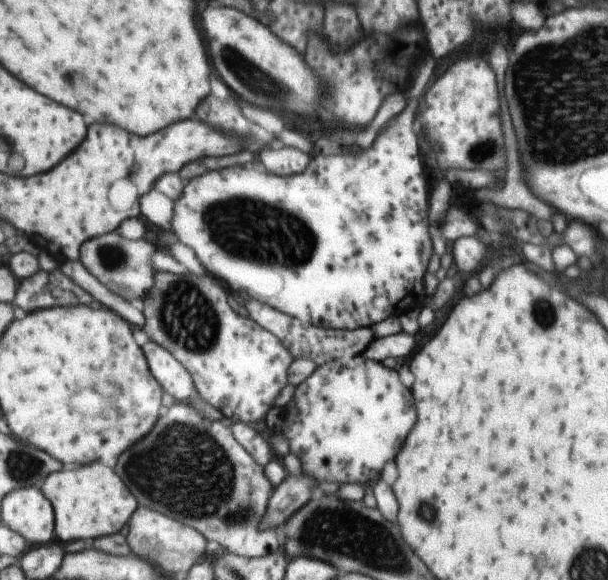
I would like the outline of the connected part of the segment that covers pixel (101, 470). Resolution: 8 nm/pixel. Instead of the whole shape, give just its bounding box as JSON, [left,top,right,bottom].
[42,462,139,544]

